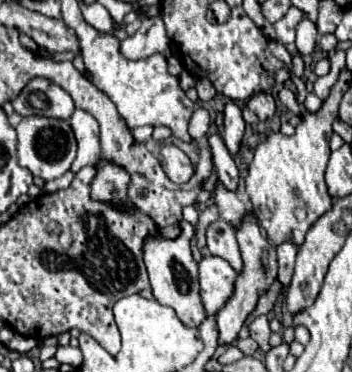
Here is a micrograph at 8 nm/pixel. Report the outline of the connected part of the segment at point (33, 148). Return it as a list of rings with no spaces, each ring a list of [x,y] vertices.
[[[32,115],[24,117],[16,131],[18,131],[18,163],[36,177],[42,177],[46,181],[58,179],[70,169],[72,161],[76,159],[76,139],[68,121]]]

